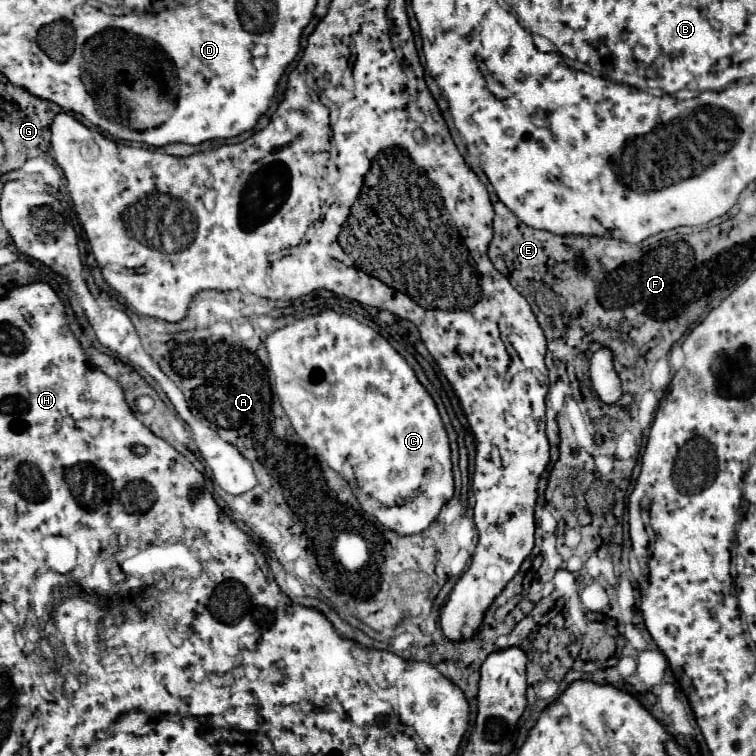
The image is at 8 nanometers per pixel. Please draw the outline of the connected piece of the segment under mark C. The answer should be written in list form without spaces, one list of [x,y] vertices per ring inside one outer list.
[[[324,310],[314,316],[300,318],[300,320],[294,320],[292,324],[286,324],[284,328],[268,334],[264,340],[264,346],[266,346],[268,358],[270,358],[270,368],[276,376],[276,394],[280,398],[280,404],[282,404],[292,428],[304,440],[304,444],[308,444],[308,448],[318,450],[318,454],[326,460],[326,464],[332,470],[336,470],[344,480],[348,480],[348,484],[354,490],[354,496],[360,500],[360,506],[364,508],[364,512],[378,518],[382,526],[386,526],[388,530],[392,530],[400,536],[412,536],[412,534],[424,532],[436,520],[442,506],[454,496],[454,476],[452,476],[452,460],[450,460],[452,452],[450,452],[450,440],[448,440],[444,422],[440,418],[440,412],[436,408],[436,402],[432,400],[428,390],[418,382],[412,366],[404,360],[404,356],[400,356],[392,348],[392,344],[386,338],[382,338],[376,330],[372,330],[370,326],[360,324],[352,316],[336,312],[336,310]]]

